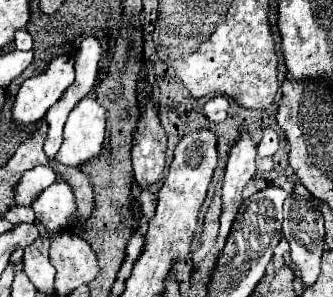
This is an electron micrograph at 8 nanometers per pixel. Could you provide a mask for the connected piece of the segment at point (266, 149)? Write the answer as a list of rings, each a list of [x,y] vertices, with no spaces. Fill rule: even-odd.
[[[265,129],[263,137],[261,137],[259,145],[257,145],[259,157],[267,157],[267,155],[271,157],[271,155],[277,153],[277,149],[279,149],[279,135],[273,129]]]

